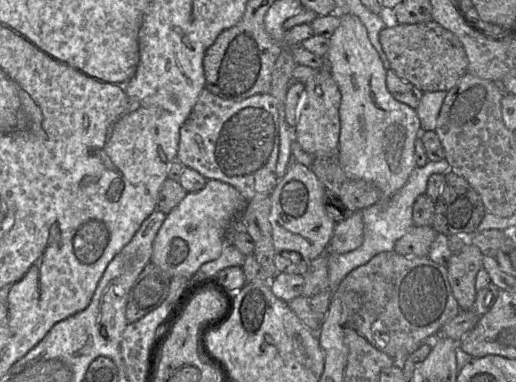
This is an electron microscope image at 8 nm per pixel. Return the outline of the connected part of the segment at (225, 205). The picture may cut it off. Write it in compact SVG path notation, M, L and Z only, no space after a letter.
M206 180L201 190L187 192L182 201L166 215L154 239L151 262L171 278L181 276L191 279L202 264L218 259L226 243L226 235L231 224L242 214L247 205L248 201L233 186L220 180Z

